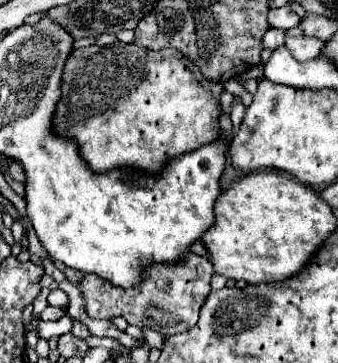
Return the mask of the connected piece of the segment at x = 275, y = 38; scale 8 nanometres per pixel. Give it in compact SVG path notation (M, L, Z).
M269 28L261 40L263 48L269 48L269 50L277 50L279 46L283 46L283 42L285 42L285 32L275 28Z

